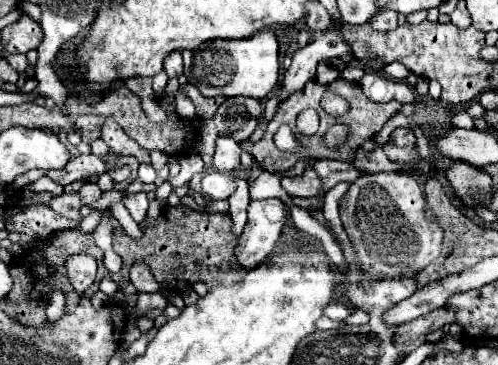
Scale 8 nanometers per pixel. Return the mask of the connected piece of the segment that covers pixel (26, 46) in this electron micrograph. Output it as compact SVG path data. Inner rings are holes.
M21 14L21 18L15 24L1 30L1 46L9 54L27 54L29 50L37 48L41 40L41 26L27 14Z

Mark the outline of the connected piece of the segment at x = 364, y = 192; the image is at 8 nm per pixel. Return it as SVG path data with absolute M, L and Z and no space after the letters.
M377 172L377 174L363 174L359 176L347 190L347 194L339 202L339 214L343 220L343 228L349 234L353 250L359 254L359 266L371 278L385 278L385 276L413 276L415 272L423 270L431 264L441 250L443 230L437 222L427 222L425 214L425 198L417 180L407 172Z

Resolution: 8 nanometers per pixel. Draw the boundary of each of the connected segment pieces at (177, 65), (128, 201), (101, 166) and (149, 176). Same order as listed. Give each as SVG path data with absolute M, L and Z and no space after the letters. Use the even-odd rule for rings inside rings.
M171 52L165 60L163 60L163 70L167 72L169 78L175 78L183 72L183 58L181 52Z
M137 192L137 194L125 196L123 204L125 204L125 208L127 208L129 214L131 214L131 218L133 218L137 224L143 222L143 218L145 218L145 214L147 214L147 208L149 208L149 200L147 200L147 194L145 194L145 192Z
M109 150L105 156L81 154L75 160L69 160L67 168L63 168L63 170L49 170L47 176L53 178L57 184L65 186L65 184L71 184L75 180L87 178L87 176L101 176L107 170L119 168L119 158L121 158L121 154L117 154L113 150Z
M139 164L139 180L145 184L153 184L157 178L157 172L151 164Z

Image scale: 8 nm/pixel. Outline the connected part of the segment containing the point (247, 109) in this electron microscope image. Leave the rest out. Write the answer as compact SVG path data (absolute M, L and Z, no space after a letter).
M235 96L227 98L217 112L213 114L213 122L217 126L219 136L231 136L235 142L245 142L255 128L259 126L263 116L263 106L255 98Z

